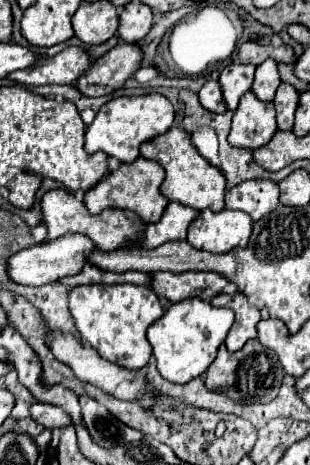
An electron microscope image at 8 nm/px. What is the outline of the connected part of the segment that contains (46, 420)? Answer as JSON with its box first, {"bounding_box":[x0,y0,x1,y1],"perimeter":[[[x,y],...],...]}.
{"bounding_box":[30,403,72,429],"perimeter":[[[34,403],[30,409],[30,415],[34,421],[42,423],[46,429],[56,429],[56,427],[68,427],[72,425],[70,415],[66,415],[66,411],[58,405],[52,403]]]}

